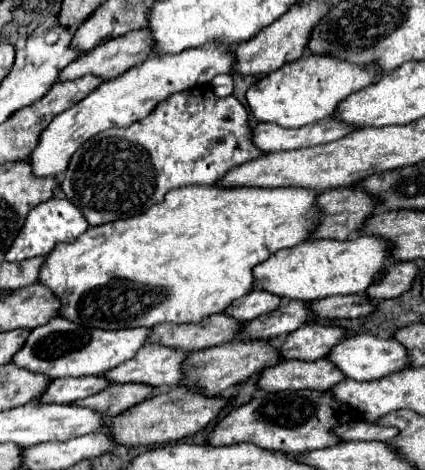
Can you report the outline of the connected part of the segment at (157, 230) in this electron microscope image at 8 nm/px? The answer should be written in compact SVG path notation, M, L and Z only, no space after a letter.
M183 186L177 190L167 192L165 200L161 204L155 204L155 208L149 208L143 212L143 216L133 216L131 220L115 220L111 224L95 226L83 232L79 240L71 244L57 244L47 256L47 264L43 264L39 272L39 284L45 284L55 298L61 302L59 316L67 318L75 324L83 324L85 328L103 328L103 330L121 330L121 328L137 328L145 326L151 328L161 322L173 322L173 324L199 324L199 320L223 312L233 300L245 296L253 286L253 266L267 260L271 254L275 254L281 248L291 248L307 240L307 234L315 228L317 222L317 208L315 208L315 190L305 188L215 188L215 186Z

